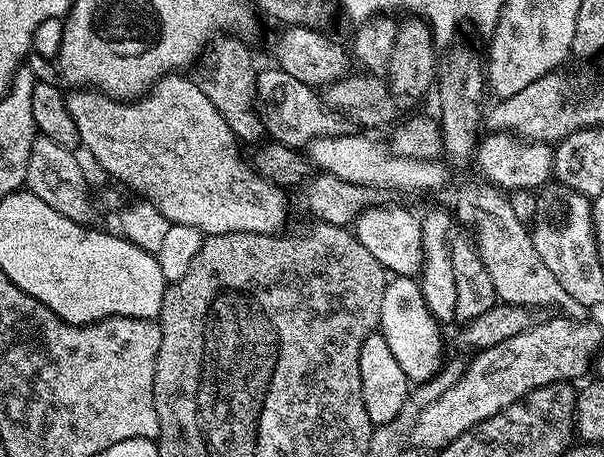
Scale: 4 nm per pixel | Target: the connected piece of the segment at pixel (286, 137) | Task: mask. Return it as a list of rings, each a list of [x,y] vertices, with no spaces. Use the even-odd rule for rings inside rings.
[[[277,68],[258,70],[256,79],[256,102],[260,107],[262,125],[273,141],[282,142],[291,148],[306,148],[316,138],[334,138],[343,133],[343,115],[329,109],[317,89]]]

